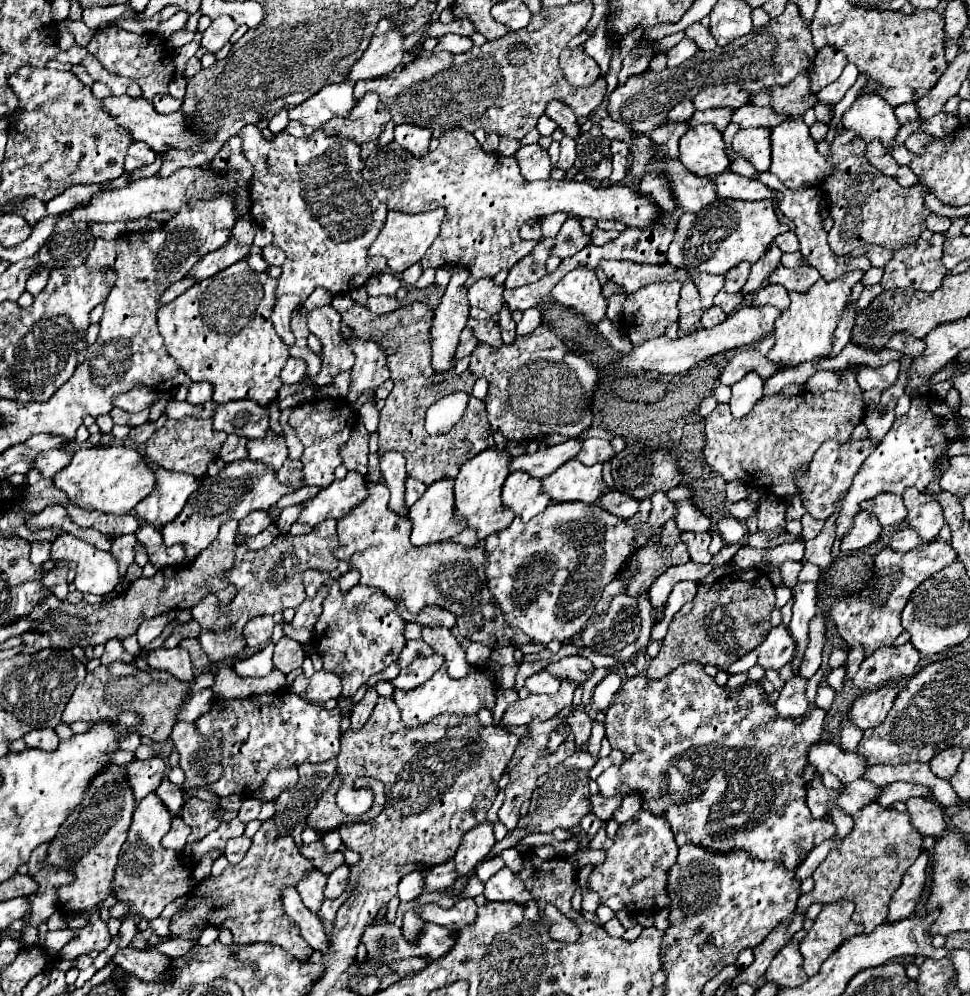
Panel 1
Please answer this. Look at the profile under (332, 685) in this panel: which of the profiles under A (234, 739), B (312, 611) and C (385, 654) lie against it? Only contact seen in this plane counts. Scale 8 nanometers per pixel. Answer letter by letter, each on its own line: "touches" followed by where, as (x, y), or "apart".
A: touches (311, 702)
B: apart
C: touches (338, 678)

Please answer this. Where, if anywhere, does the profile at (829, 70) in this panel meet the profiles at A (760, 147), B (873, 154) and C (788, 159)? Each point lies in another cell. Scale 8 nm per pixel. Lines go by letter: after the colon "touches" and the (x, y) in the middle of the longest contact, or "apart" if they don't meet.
A: apart
B: apart
C: apart

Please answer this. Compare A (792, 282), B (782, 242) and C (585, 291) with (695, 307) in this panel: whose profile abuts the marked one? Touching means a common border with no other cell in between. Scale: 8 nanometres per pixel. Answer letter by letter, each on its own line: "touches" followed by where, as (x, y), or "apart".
A: apart
B: apart
C: apart

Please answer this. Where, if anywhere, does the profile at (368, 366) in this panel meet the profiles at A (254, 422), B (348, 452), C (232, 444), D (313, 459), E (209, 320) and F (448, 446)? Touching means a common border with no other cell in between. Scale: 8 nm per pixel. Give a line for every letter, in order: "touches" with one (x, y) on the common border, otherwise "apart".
A: apart
B: apart
C: apart
D: touches (349, 402)
E: apart
F: touches (378, 344)

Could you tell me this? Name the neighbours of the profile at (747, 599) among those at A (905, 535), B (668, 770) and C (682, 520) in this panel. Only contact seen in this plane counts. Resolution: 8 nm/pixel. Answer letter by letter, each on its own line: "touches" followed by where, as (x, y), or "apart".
A: apart
B: touches (673, 670)
C: apart

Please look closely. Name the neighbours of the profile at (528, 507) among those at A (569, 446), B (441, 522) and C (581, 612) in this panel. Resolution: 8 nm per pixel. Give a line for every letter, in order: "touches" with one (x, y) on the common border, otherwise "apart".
A: touches (527, 472)
B: apart
C: touches (533, 516)

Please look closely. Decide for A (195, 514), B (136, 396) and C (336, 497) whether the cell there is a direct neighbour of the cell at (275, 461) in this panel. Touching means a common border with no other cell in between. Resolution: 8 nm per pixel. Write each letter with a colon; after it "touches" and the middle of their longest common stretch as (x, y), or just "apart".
A: touches (262, 462)
B: apart
C: apart

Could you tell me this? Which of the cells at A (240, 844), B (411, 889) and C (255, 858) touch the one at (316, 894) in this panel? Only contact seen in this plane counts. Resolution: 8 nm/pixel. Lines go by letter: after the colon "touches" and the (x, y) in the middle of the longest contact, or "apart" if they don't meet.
A: apart
B: apart
C: touches (304, 877)

